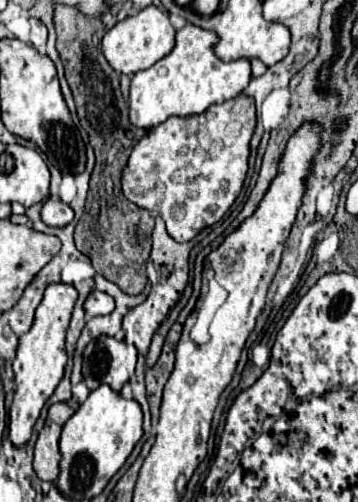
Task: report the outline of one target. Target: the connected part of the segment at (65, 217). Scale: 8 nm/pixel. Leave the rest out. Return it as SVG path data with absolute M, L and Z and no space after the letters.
M48 197L42 207L42 221L48 227L66 227L74 219L74 211L56 197Z

